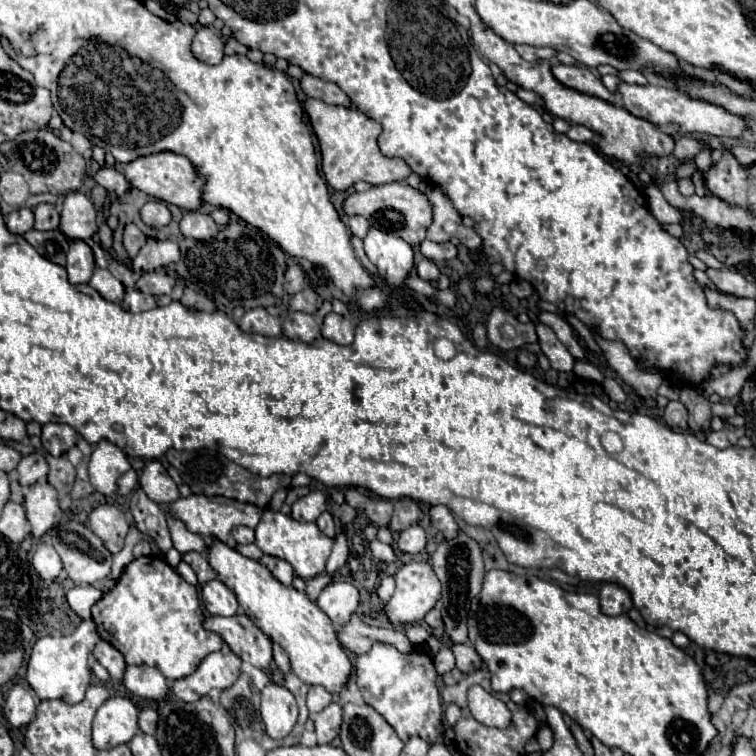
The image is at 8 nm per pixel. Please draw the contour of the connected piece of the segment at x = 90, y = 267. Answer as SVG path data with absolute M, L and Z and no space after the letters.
M82 240L72 242L70 252L68 252L66 270L68 270L70 284L84 284L90 280L94 272L94 254L86 242Z

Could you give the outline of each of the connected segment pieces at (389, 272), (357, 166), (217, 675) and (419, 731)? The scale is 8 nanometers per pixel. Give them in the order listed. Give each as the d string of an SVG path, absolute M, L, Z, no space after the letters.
M370 226L364 238L366 256L378 266L380 278L390 288L400 288L414 264L414 252L402 238Z
M306 100L306 112L310 116L314 134L320 142L322 152L322 172L326 182L336 190L348 190L354 182L364 180L368 184L388 184L396 180L406 180L412 170L402 162L402 158L388 158L378 148L378 136L382 132L382 126L362 114L356 108L344 108L344 106L330 106L322 100Z
M232 651L208 654L194 674L174 682L172 692L184 702L196 702L212 688L224 690L232 686L240 674L240 658Z
M376 642L368 654L356 660L356 684L366 704L384 716L402 742L420 736L428 744L434 744L442 738L442 700L436 678L432 658L422 646L416 646L410 654L400 654L394 646Z

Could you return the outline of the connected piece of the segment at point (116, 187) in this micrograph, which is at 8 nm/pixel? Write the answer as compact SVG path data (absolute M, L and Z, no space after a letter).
M100 168L94 174L94 180L96 180L96 184L104 186L108 192L114 192L118 196L124 194L130 188L130 184L126 182L124 174L120 170L116 170L116 168Z

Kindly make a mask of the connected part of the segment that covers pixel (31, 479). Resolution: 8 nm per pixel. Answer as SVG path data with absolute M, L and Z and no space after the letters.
M34 452L34 454L22 456L22 462L18 464L18 474L20 474L20 484L30 486L48 474L48 464L40 454Z

